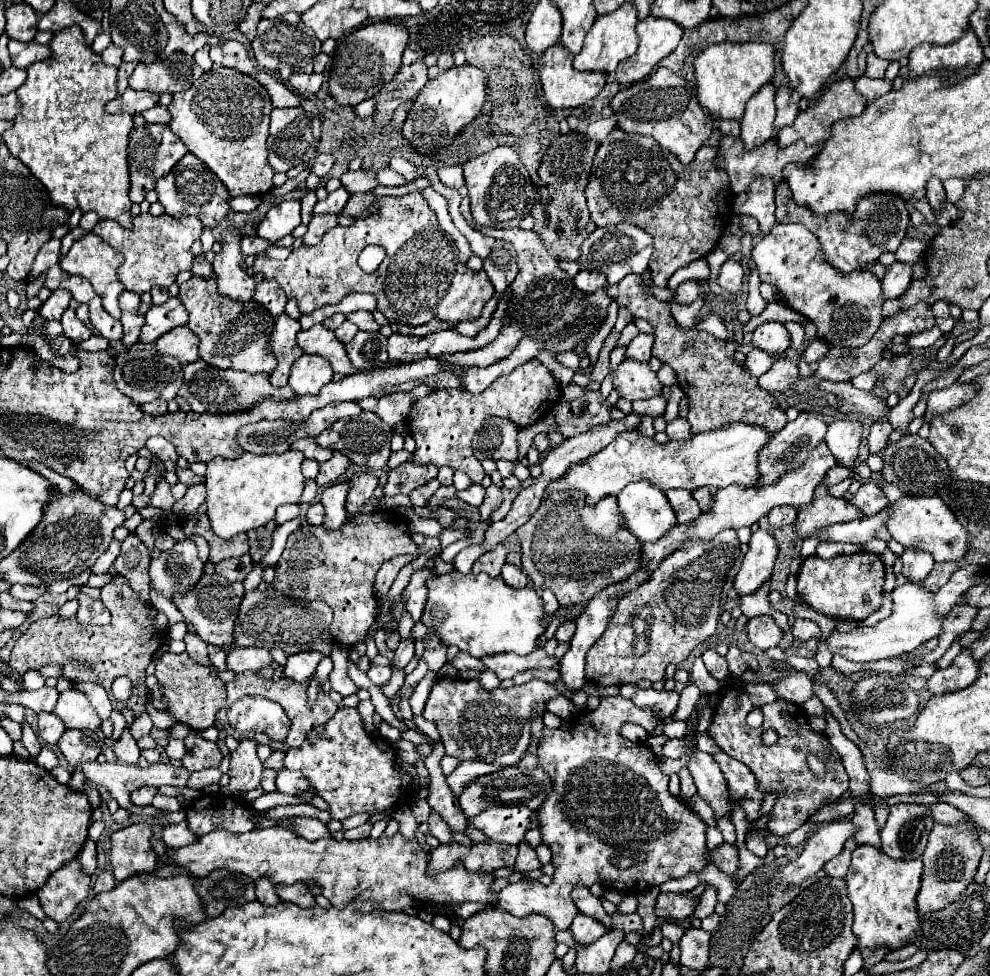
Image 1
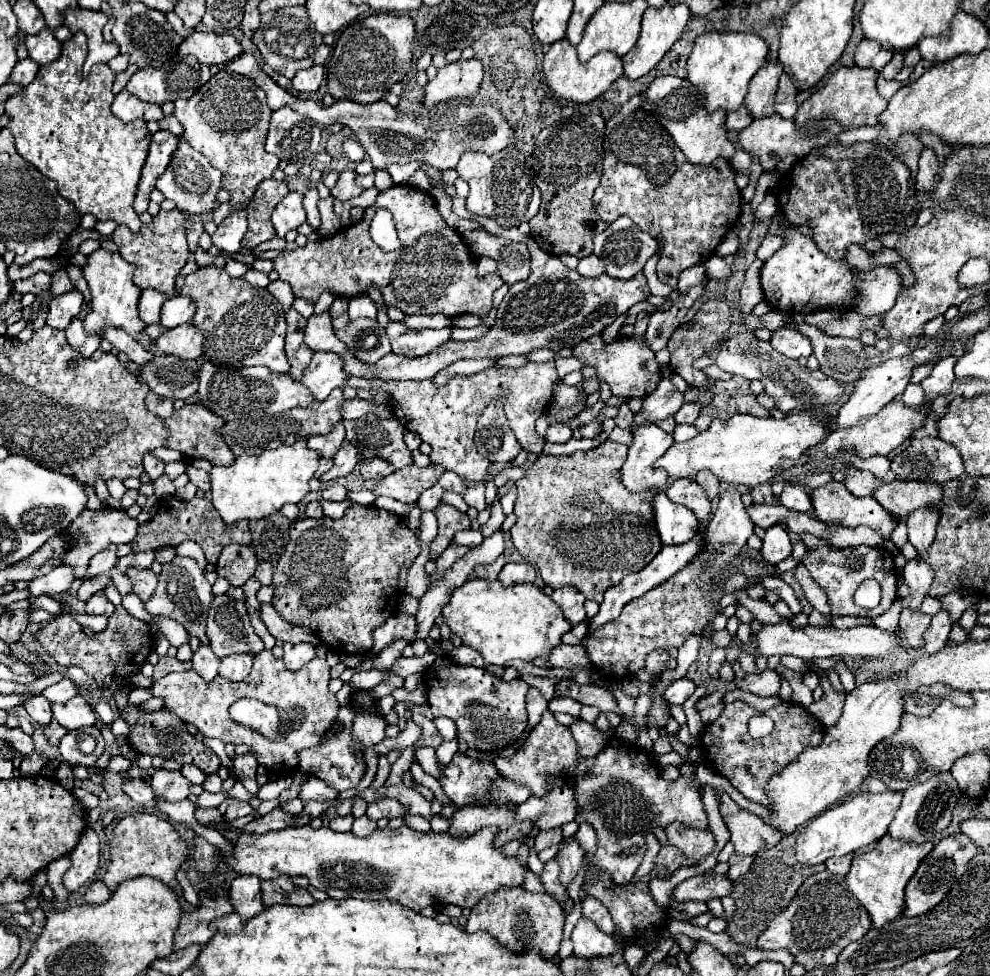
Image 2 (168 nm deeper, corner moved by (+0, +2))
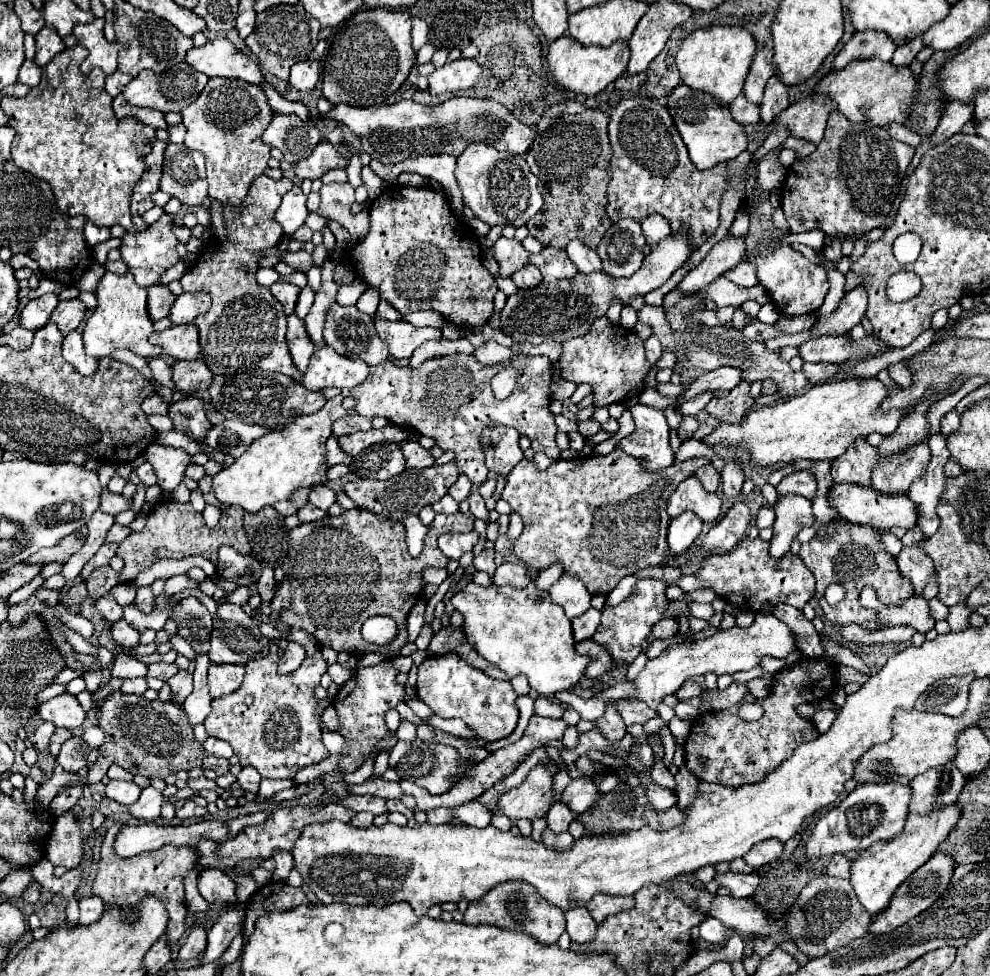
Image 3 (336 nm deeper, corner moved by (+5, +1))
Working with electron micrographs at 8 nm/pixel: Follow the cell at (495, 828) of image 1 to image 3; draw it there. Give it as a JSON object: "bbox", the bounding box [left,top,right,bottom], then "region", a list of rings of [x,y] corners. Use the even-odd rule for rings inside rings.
{"bbox":[561,776,601,814],"region":[[[581,776],[581,778],[571,780],[571,784],[563,790],[561,802],[565,802],[575,814],[581,814],[595,804],[599,794],[601,792],[599,792],[599,786],[595,784],[595,780]]]}

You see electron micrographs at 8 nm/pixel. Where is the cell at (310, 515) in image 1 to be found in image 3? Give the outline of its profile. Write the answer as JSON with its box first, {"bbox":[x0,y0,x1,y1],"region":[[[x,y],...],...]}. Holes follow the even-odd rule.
{"bbox":[297,504,327,522],"region":[[[307,504],[307,506],[303,506],[303,508],[297,512],[297,516],[299,516],[299,520],[301,520],[301,522],[313,522],[313,520],[325,518],[325,516],[327,516],[327,512],[323,512],[323,510],[319,510],[319,508],[315,508],[315,506]]]}

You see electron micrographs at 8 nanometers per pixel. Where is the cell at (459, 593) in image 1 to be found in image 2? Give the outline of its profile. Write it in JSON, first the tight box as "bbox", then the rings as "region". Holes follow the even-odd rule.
{"bbox":[442,579,572,665],"region":[[[468,579],[452,591],[450,601],[442,609],[442,617],[450,631],[462,639],[462,645],[476,649],[492,665],[504,665],[512,659],[532,661],[534,657],[544,657],[572,629],[562,609],[534,583],[504,587],[498,581]]]}

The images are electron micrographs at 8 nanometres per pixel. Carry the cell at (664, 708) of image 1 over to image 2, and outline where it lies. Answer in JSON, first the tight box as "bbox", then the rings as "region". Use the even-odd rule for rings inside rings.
{"bbox":[664,679,696,705],"region":[[[678,679],[674,681],[666,691],[664,691],[664,699],[668,705],[682,705],[692,693],[694,693],[696,685],[690,679]]]}

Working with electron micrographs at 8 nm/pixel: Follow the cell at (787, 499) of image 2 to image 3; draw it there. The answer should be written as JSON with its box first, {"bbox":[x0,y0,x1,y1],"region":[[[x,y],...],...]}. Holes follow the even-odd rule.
{"bbox":[777,470,817,500],"region":[[[797,470],[797,472],[785,476],[779,482],[777,492],[779,494],[799,494],[799,496],[805,496],[805,498],[813,500],[815,492],[817,492],[817,480],[815,480],[815,476],[811,472]]]}

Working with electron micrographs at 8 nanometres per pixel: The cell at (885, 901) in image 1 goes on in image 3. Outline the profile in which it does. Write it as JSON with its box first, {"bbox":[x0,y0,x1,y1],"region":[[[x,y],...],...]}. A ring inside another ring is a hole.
{"bbox":[851,802,961,914],"region":[[[953,802],[951,806],[939,808],[931,814],[919,816],[909,814],[907,826],[899,834],[899,838],[891,838],[891,842],[875,842],[875,846],[869,846],[867,850],[859,852],[859,856],[851,862],[851,886],[857,892],[859,902],[867,908],[869,914],[879,914],[887,908],[893,892],[897,886],[919,866],[923,866],[937,850],[937,846],[947,838],[947,830],[951,830],[961,818],[961,806],[959,802]]]}

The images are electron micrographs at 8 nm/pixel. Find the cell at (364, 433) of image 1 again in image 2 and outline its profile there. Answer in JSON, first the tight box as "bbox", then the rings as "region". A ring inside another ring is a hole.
{"bbox":[344,415,412,469],"region":[[[364,415],[360,419],[344,419],[346,441],[352,441],[360,449],[360,457],[380,457],[392,463],[394,469],[412,465],[410,449],[402,435],[404,425],[398,419],[378,419],[376,415]]]}

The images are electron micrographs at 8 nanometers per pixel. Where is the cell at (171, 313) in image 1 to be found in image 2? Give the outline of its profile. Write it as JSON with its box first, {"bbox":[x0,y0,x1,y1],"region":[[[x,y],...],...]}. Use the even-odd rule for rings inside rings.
{"bbox":[158,295,194,329],"region":[[[176,295],[172,299],[166,299],[162,305],[162,313],[160,313],[160,321],[158,325],[164,329],[172,329],[178,327],[182,323],[188,323],[194,315],[194,303],[184,297],[184,295]]]}

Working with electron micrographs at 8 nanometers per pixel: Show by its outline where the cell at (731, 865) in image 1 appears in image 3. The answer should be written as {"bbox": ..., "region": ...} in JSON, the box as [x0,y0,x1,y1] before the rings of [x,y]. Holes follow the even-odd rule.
{"bbox":[579,782,683,834],"region":[[[621,782],[615,790],[603,794],[599,798],[597,806],[583,812],[579,820],[587,830],[591,830],[591,834],[605,834],[609,830],[619,830],[619,832],[635,830],[635,828],[639,828],[639,820],[643,820],[643,826],[649,826],[649,828],[655,828],[655,830],[669,830],[671,826],[677,826],[677,824],[683,822],[683,812],[677,806],[671,806],[667,812],[657,812],[649,804],[647,792],[645,792],[643,786],[633,788],[631,784]]]}

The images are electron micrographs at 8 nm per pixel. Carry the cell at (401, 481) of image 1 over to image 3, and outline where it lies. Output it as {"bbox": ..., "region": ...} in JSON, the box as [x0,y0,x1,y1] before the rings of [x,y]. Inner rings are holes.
{"bbox":[343,464,459,520],"region":[[[443,464],[443,466],[431,466],[431,468],[423,468],[423,470],[411,470],[407,468],[405,472],[397,474],[395,478],[389,480],[353,480],[353,482],[345,482],[343,490],[345,494],[357,504],[357,508],[363,510],[371,510],[373,514],[379,514],[387,520],[401,520],[407,514],[419,514],[425,506],[435,504],[437,500],[441,500],[449,488],[457,482],[459,470],[457,466],[451,464]]]}

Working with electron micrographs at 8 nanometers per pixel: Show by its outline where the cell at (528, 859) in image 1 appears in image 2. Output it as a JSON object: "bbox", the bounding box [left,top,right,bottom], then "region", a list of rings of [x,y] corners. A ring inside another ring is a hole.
{"bbox":[532,827,562,853],"region":[[[556,827],[556,829],[548,829],[548,831],[540,831],[540,833],[534,837],[532,851],[534,851],[534,853],[540,853],[542,849],[546,849],[546,847],[550,847],[550,845],[560,843],[560,839],[562,839],[562,831],[560,831],[560,827]]]}

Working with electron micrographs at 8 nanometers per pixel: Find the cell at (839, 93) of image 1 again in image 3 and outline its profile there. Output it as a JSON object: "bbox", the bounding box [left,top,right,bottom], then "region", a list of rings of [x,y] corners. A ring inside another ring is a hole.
{"bbox":[815,58,915,126],"region":[[[879,58],[855,60],[839,72],[827,74],[815,88],[817,94],[827,94],[837,102],[837,110],[851,122],[869,122],[875,126],[889,126],[893,122],[905,124],[915,104],[915,74],[909,66],[893,66]]]}

